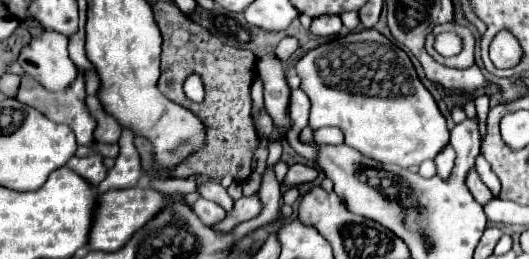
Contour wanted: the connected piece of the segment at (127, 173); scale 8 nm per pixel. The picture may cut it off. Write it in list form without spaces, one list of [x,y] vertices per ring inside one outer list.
[[[124,130],[118,144],[120,144],[120,154],[116,158],[114,168],[108,170],[108,176],[98,186],[100,192],[108,192],[114,188],[130,188],[142,180],[140,156],[138,156],[138,150],[134,148],[132,132]]]

